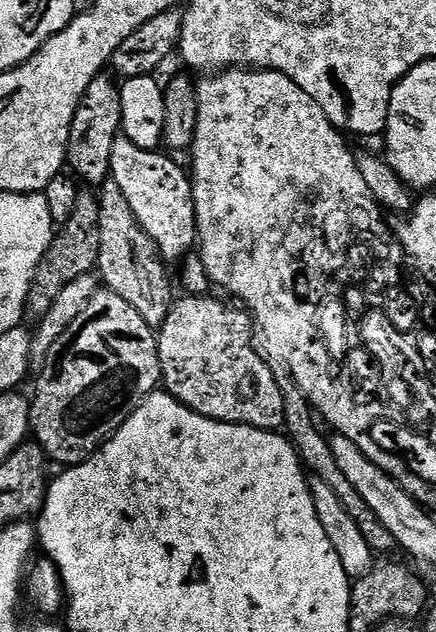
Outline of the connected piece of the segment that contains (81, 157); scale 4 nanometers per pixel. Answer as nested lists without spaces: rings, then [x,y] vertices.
[[[99,75],[92,79],[92,83],[88,83],[88,91],[84,91],[72,115],[72,127],[66,148],[66,165],[69,172],[86,187],[101,187],[105,181],[111,180],[109,163],[112,147],[118,140],[122,127],[120,89],[113,76],[106,76]]]

